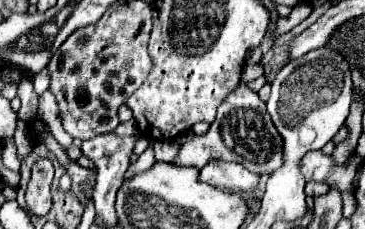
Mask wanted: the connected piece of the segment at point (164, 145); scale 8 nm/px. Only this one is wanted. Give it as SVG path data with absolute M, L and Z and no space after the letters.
M158 140L154 142L154 154L156 160L164 160L164 162L172 162L172 158L176 158L180 144L176 140Z

